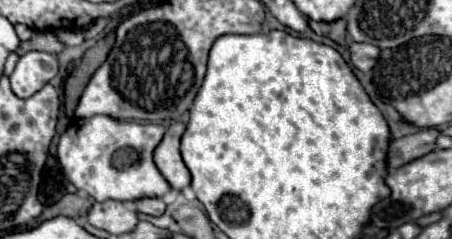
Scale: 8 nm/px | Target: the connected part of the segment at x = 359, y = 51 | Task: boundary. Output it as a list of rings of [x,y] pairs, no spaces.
[[[351,44],[349,52],[351,52],[351,62],[361,72],[371,72],[373,66],[377,64],[379,54],[381,54],[381,50],[377,46],[373,46],[373,44]]]

